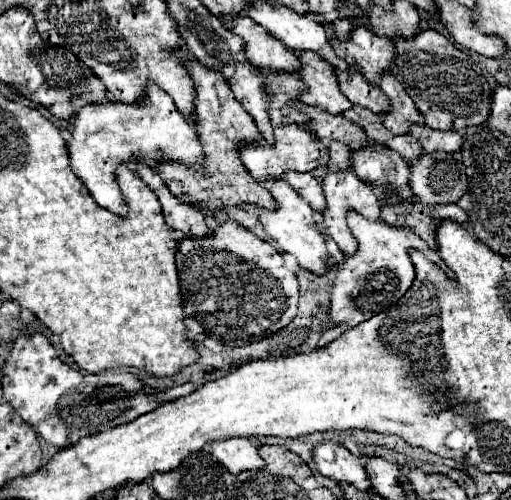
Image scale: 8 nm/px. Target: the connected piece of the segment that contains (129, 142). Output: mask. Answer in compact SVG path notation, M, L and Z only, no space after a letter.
M154 82L146 84L146 94L138 102L126 104L126 102L112 102L110 100L104 104L86 104L68 122L70 122L70 140L66 142L66 148L68 148L72 172L86 184L92 198L102 208L108 208L114 214L126 214L124 198L122 198L118 184L116 184L116 178L114 178L114 166L118 162L128 162L134 156L136 158L144 156L150 162L160 162L162 158L170 158L176 162L190 164L196 170L202 168L202 146L196 138L194 126L190 122L186 122L186 118L182 118L182 114L178 114L178 108L174 106L174 100L170 98L170 94L166 94Z

